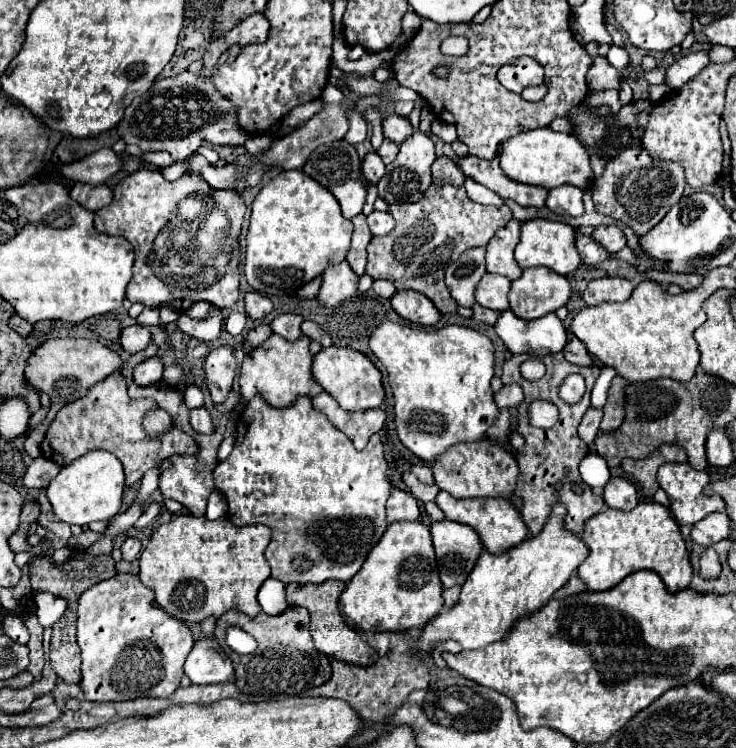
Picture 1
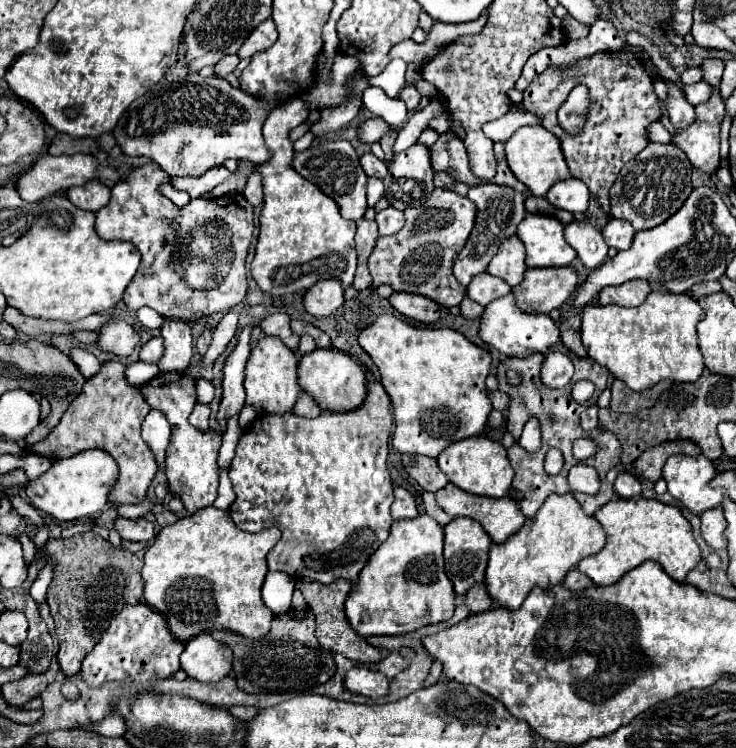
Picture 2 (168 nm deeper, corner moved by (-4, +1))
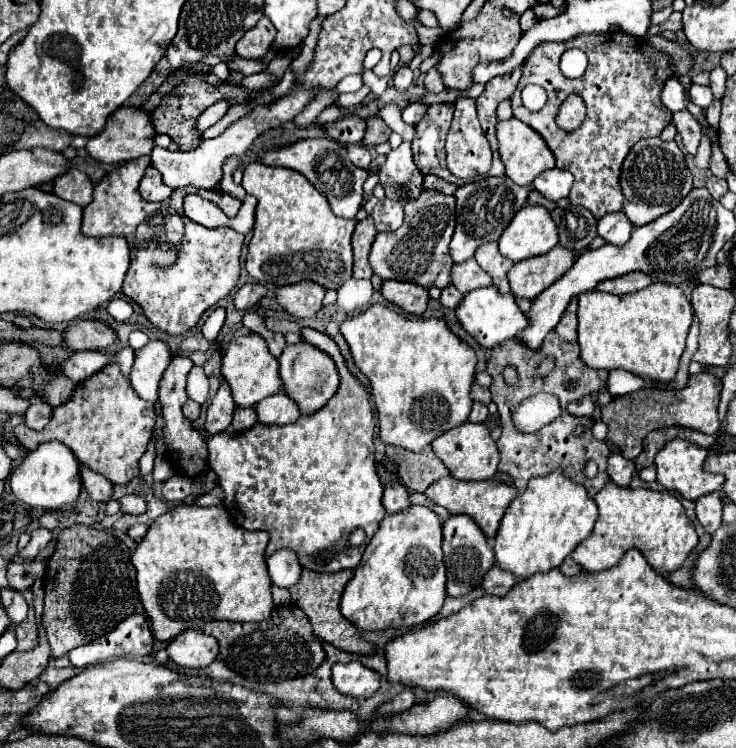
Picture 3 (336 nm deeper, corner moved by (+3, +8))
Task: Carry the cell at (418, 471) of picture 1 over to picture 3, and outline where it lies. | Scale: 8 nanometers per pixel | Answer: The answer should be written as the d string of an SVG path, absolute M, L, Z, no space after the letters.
M388 445L386 447L386 455L398 463L400 471L400 479L402 483L410 489L410 491L426 491L426 487L430 487L434 481L438 481L440 477L448 477L450 473L446 471L446 465L434 455L434 451L430 447L426 447L420 453L408 453L400 447Z

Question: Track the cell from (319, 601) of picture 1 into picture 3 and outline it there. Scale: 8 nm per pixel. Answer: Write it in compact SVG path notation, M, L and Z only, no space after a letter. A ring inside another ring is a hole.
M302 569L298 583L288 587L288 591L292 595L292 603L302 607L304 613L308 615L308 619L312 623L312 631L318 639L322 639L322 641L326 641L326 643L330 643L342 651L348 651L348 653L370 655L370 653L374 653L374 645L364 641L360 637L360 631L348 619L344 619L344 615L340 613L340 597L342 597L342 591L344 591L346 583L350 581L350 577L352 577L352 571L316 573L310 569ZM300 601L302 601L302 605L300 605Z

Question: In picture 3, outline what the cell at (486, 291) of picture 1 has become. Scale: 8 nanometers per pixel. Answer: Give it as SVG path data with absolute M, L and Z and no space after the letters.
M468 259L466 263L452 267L452 285L466 295L468 291L492 285L492 277L474 259Z

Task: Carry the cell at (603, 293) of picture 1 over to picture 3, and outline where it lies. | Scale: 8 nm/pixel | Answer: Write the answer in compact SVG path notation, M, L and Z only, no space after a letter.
M634 271L634 273L626 273L622 277L614 277L608 281L600 281L596 285L596 291L606 291L606 293L616 293L616 295L628 295L634 291L640 291L644 287L648 287L652 281L646 273Z

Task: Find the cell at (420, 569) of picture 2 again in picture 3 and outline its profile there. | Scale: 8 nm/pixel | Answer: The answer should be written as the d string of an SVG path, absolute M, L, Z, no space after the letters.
M412 505L400 513L386 515L380 529L368 543L354 577L348 581L340 611L362 631L382 631L388 627L410 627L432 619L446 599L446 567L442 563L442 523L428 507Z

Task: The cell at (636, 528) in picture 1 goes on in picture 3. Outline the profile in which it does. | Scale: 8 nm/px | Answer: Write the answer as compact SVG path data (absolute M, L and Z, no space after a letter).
M610 481L594 501L600 509L596 527L570 555L588 573L598 573L618 565L632 547L638 547L660 575L670 575L684 565L698 545L698 535L694 525L688 521L682 503L668 491L620 487Z

